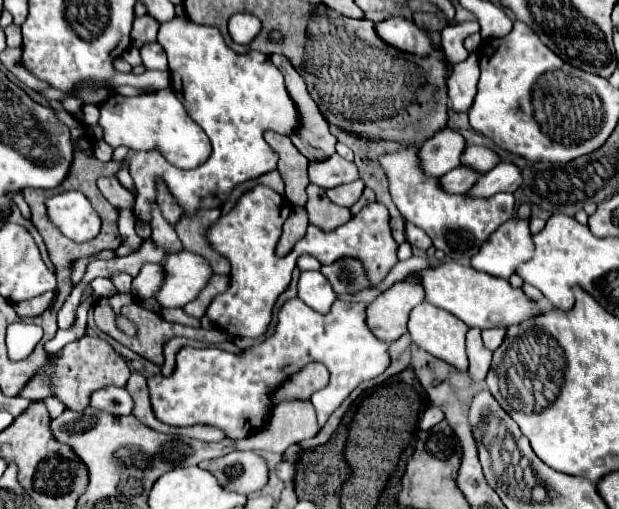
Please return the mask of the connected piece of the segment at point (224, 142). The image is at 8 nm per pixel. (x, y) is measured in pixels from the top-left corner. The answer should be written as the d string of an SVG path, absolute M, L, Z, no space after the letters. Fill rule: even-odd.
M179 16L161 24L157 40L169 58L171 86L184 97L180 101L188 115L209 136L213 152L205 164L193 170L179 170L171 166L157 150L131 152L131 178L137 188L133 212L143 222L151 222L157 178L165 182L167 190L181 206L183 216L221 208L237 184L259 178L277 168L278 155L263 140L263 132L275 130L289 134L295 126L299 126L299 116L285 90L283 76L267 54L257 50L237 54L225 44L217 28L201 26ZM229 128L233 128L233 132L229 132Z

